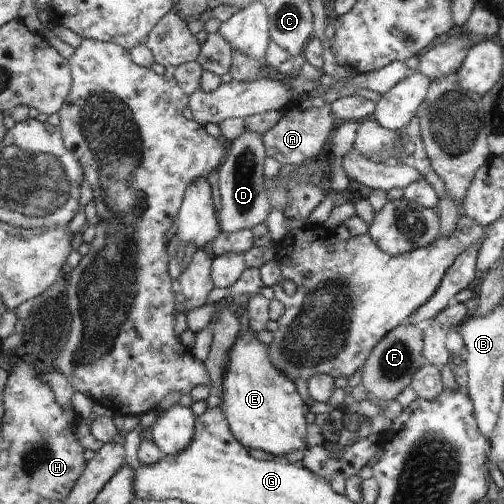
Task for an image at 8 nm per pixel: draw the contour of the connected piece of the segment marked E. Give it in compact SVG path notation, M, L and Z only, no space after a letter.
M250 329L246 332L237 330L221 376L219 408L229 423L231 434L244 447L263 450L275 456L275 460L281 460L293 450L306 448L305 414L308 408L293 382L271 366L266 346L253 337L254 333Z

